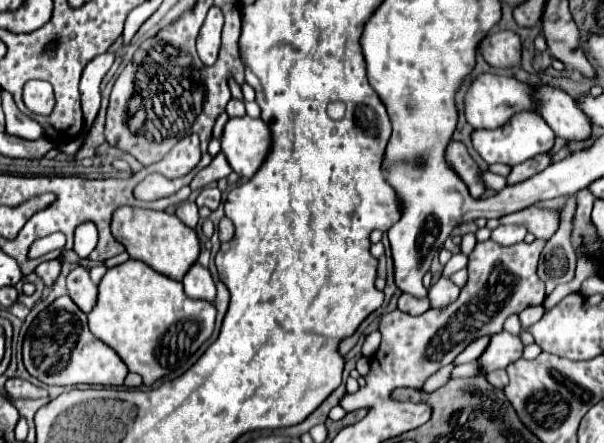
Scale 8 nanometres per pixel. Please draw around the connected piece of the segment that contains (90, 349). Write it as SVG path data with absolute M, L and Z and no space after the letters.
M58 297L50 307L46 307L30 325L26 339L24 339L24 367L26 371L36 377L38 381L42 381L44 385L122 385L124 377L128 375L128 367L124 365L124 361L116 355L116 351L112 351L106 343L102 343L100 339L96 339L90 333L88 327L88 315L68 297Z

